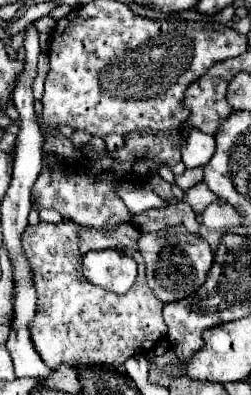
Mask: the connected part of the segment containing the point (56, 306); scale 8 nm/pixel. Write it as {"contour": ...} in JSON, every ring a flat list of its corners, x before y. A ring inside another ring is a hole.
{"contour":[[70,220,58,224,38,222,24,230,22,246,38,292,38,312,30,324,30,334,38,354,50,368,58,368,58,364,80,366,88,362,118,368,126,358,154,350,156,342,166,336,162,318,164,304,146,284,144,260,136,250,134,230,132,222,126,222,114,228,114,232,96,232,96,228,78,228,78,224,70,224],[106,248,124,250,138,262,138,278,124,296,106,292,82,276,82,256,90,250]]}

